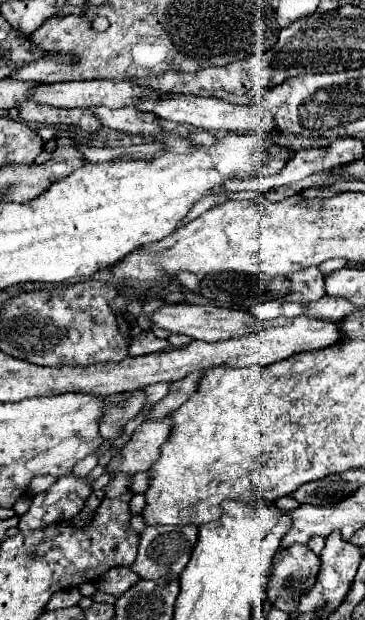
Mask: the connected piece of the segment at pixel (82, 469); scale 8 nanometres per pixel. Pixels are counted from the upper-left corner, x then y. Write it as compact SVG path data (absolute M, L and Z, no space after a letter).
M93 452L93 454L89 454L87 458L83 458L81 462L77 462L73 470L75 470L79 476L87 476L87 474L97 466L97 462L99 462L99 456Z

